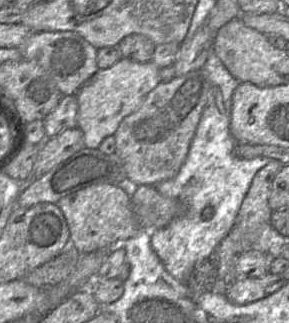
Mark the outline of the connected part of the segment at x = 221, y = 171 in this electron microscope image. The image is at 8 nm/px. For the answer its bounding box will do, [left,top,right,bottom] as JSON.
[149,51,272,282]

